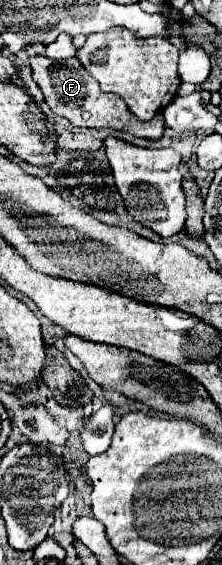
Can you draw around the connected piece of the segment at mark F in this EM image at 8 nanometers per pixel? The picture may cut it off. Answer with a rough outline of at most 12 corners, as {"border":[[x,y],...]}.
{"border":[[32,55],[32,77],[72,125],[162,137],[164,115],[136,119],[76,57]]}

